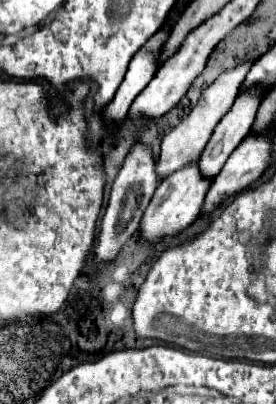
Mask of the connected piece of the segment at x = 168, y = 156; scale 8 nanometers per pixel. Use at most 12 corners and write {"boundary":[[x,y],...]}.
{"boundary":[[256,59],[226,69],[160,145],[160,179],[200,157]]}

